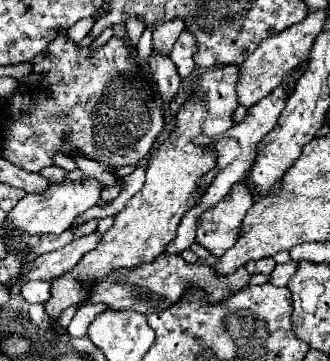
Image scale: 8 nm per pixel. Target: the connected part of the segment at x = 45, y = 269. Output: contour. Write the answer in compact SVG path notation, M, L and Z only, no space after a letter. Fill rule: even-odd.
M90 232L86 236L74 238L70 244L66 244L60 250L38 256L34 260L32 270L26 276L22 276L22 282L26 282L26 280L50 280L50 278L62 276L64 272L72 270L76 266L76 262L86 252L96 248L96 244L100 244L100 240L102 240L100 232Z

